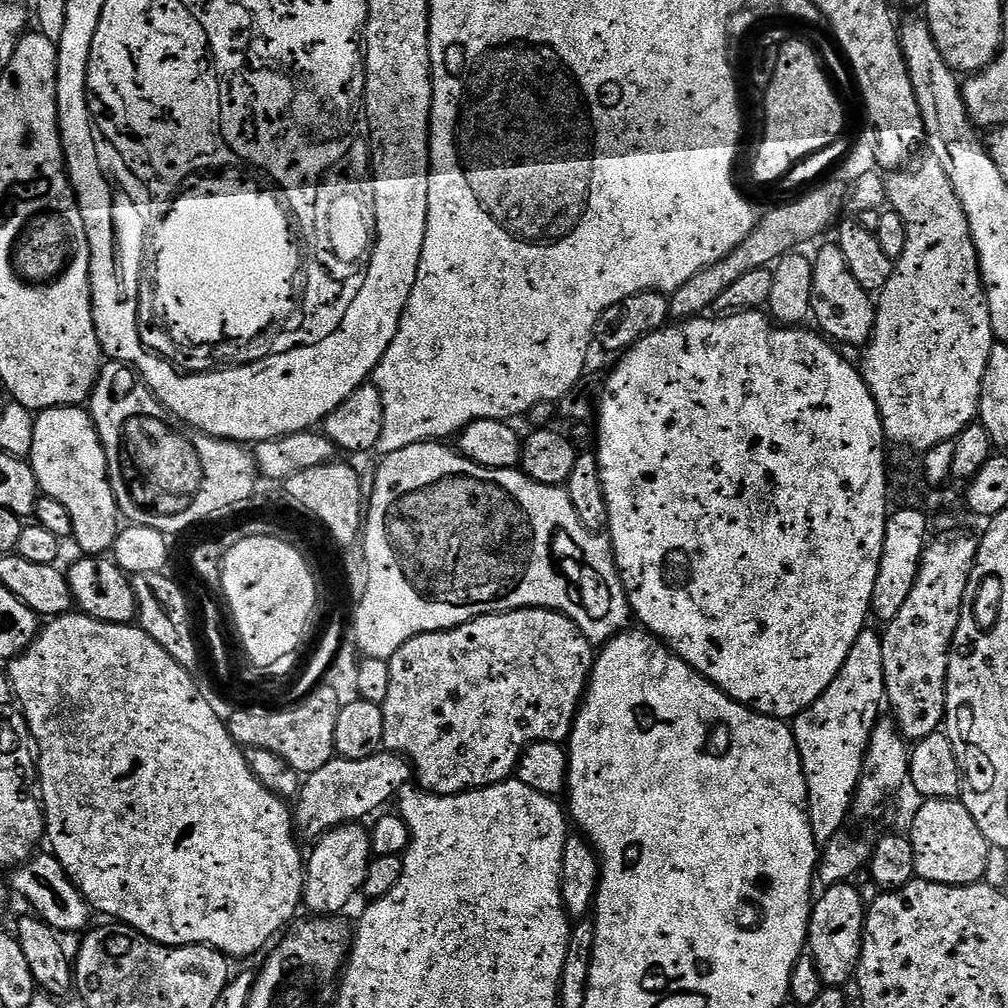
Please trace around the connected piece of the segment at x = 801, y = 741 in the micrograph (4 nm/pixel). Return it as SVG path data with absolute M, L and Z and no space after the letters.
M868 626L858 634L834 682L791 725L806 778L808 817L817 845L825 846L841 835L840 827L853 811L872 732L882 716L880 703L885 700L882 636Z

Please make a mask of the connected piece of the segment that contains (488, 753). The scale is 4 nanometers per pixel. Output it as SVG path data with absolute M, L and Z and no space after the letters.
M519 608L513 612L499 612L493 616L483 616L460 624L456 628L447 628L445 632L422 632L410 638L388 661L390 670L390 694L386 694L384 710L384 743L387 751L404 757L408 761L414 780L426 792L436 796L456 796L460 792L471 792L473 788L489 788L492 784L501 784L515 773L520 756L532 744L540 740L559 744L572 735L572 726L576 723L576 714L582 707L584 693L592 679L594 663L594 645L582 634L582 630L569 616L553 612L550 608Z

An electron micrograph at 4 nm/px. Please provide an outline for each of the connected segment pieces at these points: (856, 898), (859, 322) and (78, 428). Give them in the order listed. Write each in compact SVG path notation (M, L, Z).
M845 882L825 887L818 896L808 922L807 951L816 960L818 974L828 986L844 986L857 975L860 955L864 952L864 929L866 927L866 900L856 888Z
M832 242L814 256L812 266L812 310L811 315L816 316L819 331L823 333L829 341L840 344L860 344L867 345L872 339L872 332L876 329L876 304L873 297L854 279L854 274L850 274L850 266L846 266L846 257L842 254L839 243Z
M80 406L43 409L34 422L30 463L41 493L70 510L74 544L84 551L81 553L88 558L111 553L122 531L122 513L117 489L108 481L110 465L91 411Z

